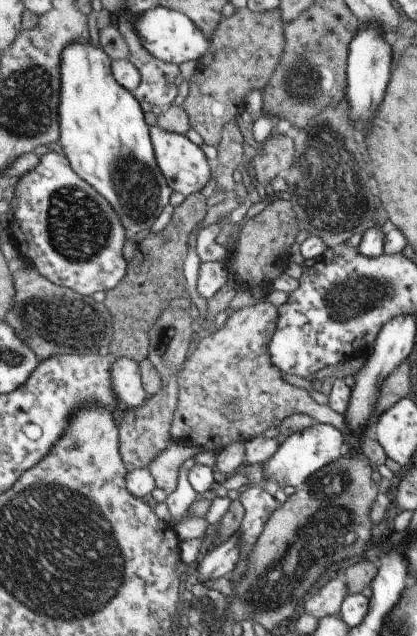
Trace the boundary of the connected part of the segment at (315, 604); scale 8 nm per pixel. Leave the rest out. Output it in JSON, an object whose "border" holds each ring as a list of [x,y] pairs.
{"border":[[[333,579],[304,603],[304,609],[318,620],[328,615],[341,615],[343,601],[348,596],[344,579]]]}

